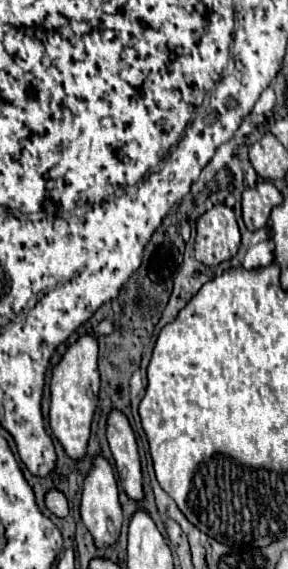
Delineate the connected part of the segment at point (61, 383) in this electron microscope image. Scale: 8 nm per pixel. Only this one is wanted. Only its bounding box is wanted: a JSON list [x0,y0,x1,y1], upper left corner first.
[49,333,99,459]

